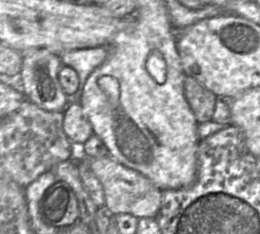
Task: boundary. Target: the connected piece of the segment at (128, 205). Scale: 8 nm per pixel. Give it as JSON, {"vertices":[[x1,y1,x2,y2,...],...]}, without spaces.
{"vertices":[[111,155,100,158,83,157,88,160,91,170,103,185,105,209,111,216,130,214,137,218,156,218,161,208,162,190,148,178,122,165]]}

